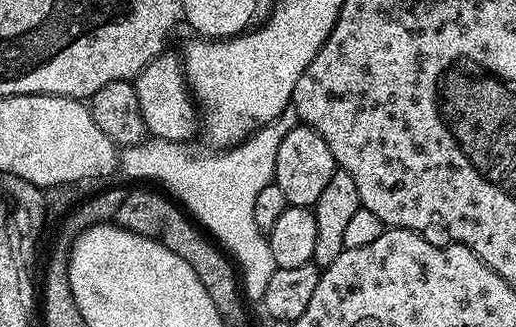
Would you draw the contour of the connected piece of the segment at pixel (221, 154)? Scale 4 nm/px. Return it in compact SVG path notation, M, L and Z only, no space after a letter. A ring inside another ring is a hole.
M291 105L283 109L279 115L268 125L256 130L239 144L223 149L204 153L197 147L194 141L168 141L164 138L147 136L141 142L125 146L118 155L118 169L124 176L136 180L136 183L152 183L156 181L173 200L176 200L191 218L206 230L217 244L237 263L242 271L242 285L247 297L261 302L266 293L270 275L275 269L273 255L270 251L267 234L261 231L255 222L255 200L259 192L270 184L273 184L276 176L278 148L282 140L300 123L297 111Z

